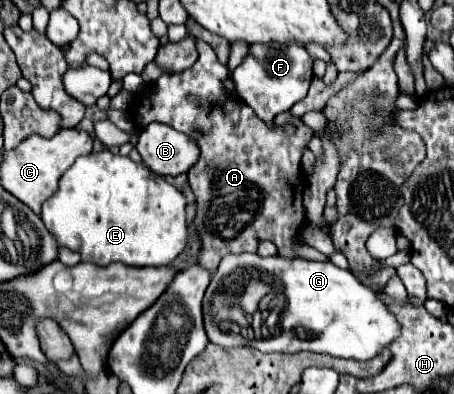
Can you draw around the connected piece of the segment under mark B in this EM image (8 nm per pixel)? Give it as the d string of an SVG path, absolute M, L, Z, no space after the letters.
M149 123L141 131L135 147L143 157L143 163L163 177L187 173L199 159L199 147L187 135L181 135L163 123Z

